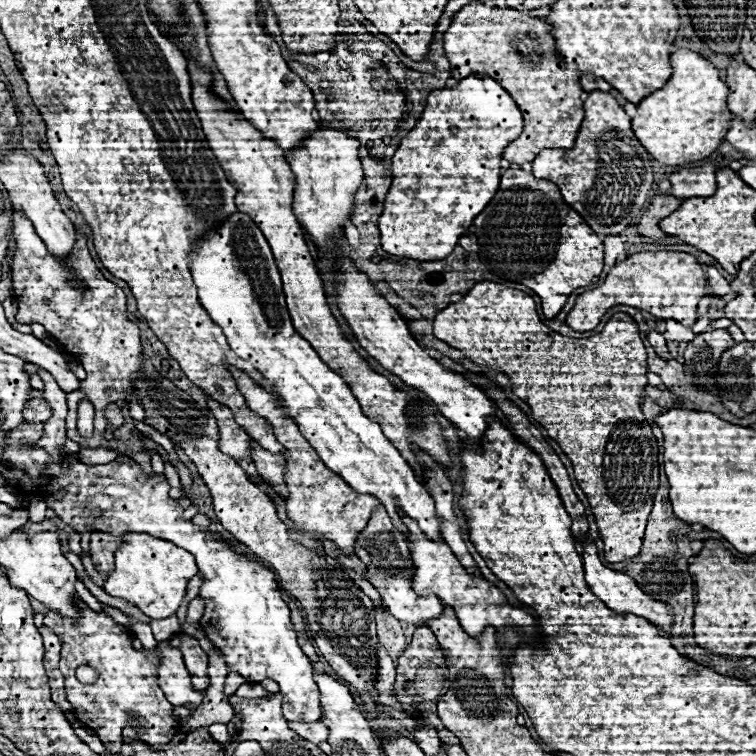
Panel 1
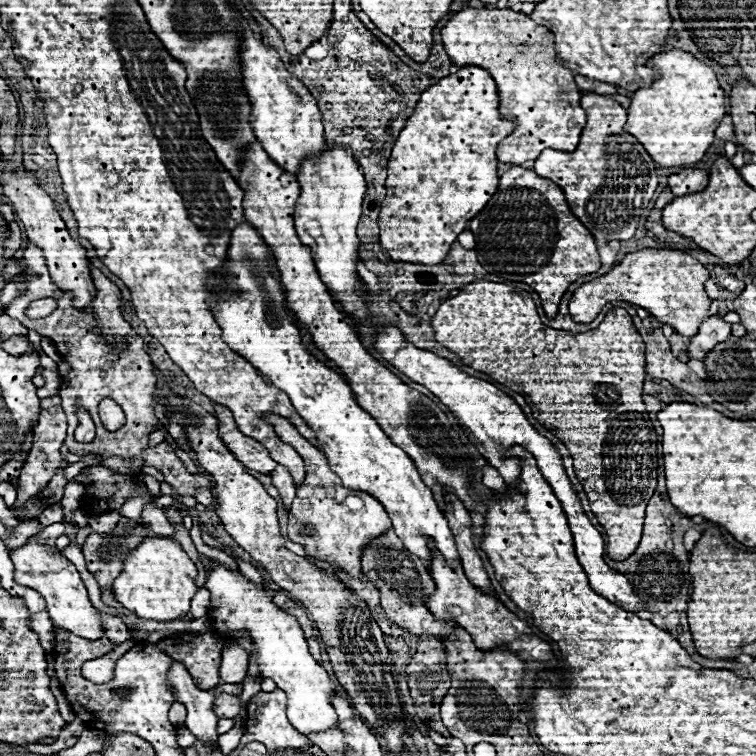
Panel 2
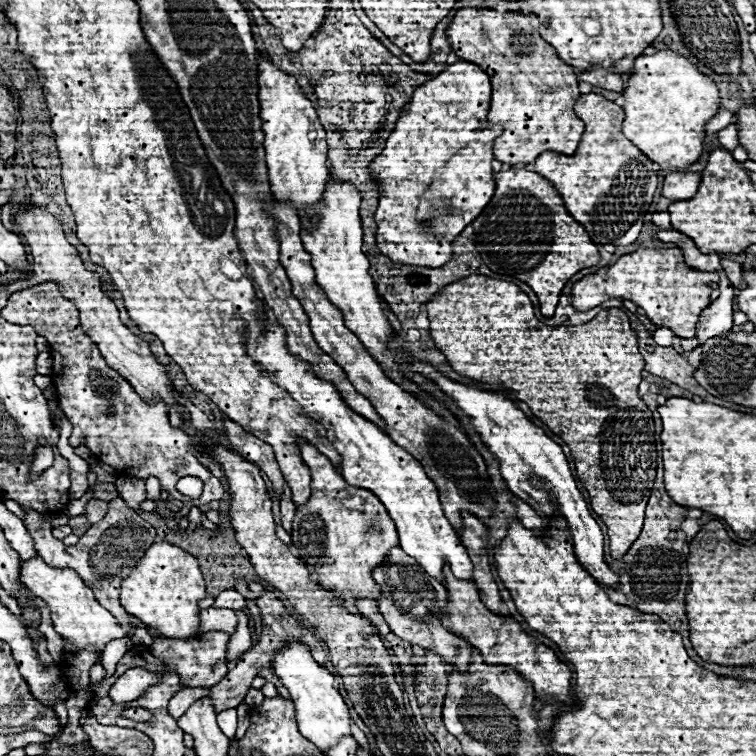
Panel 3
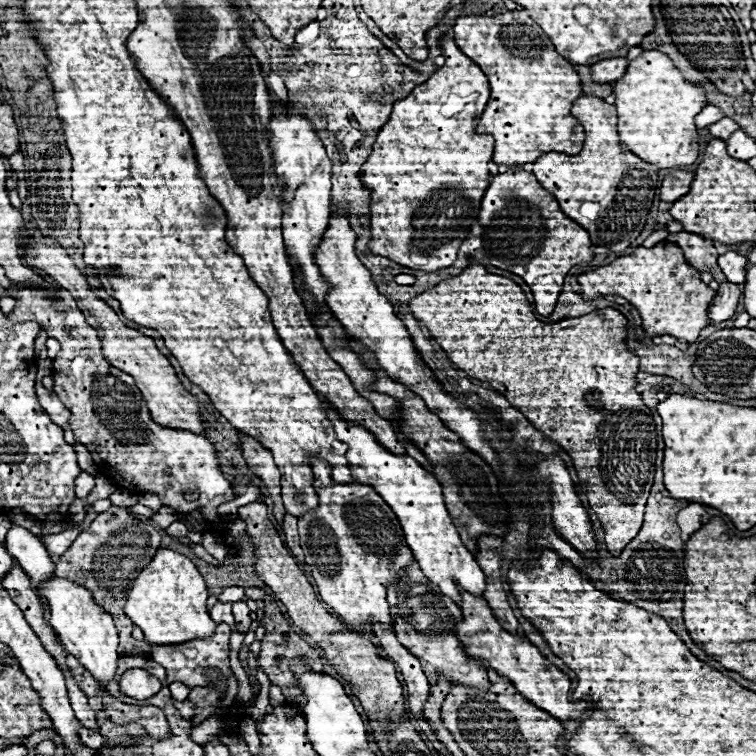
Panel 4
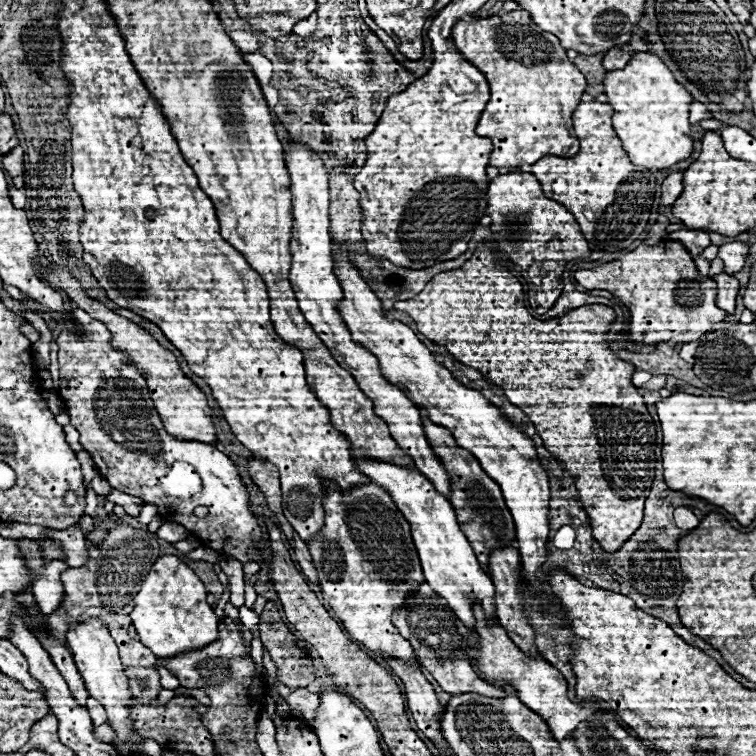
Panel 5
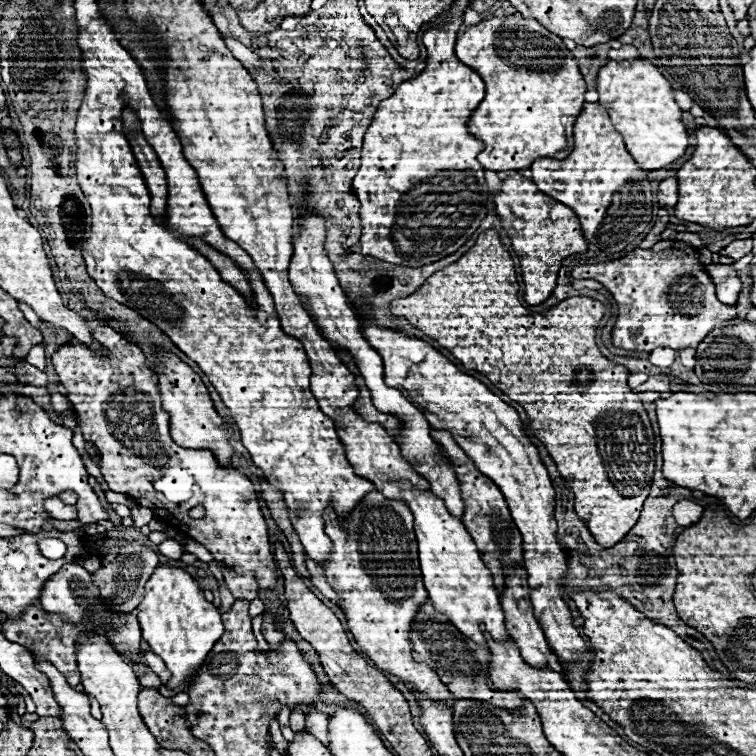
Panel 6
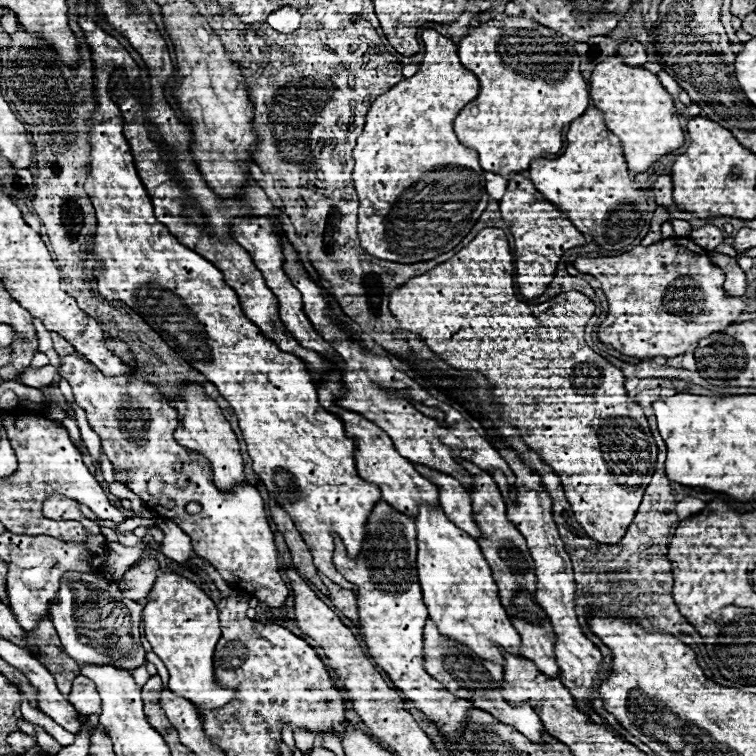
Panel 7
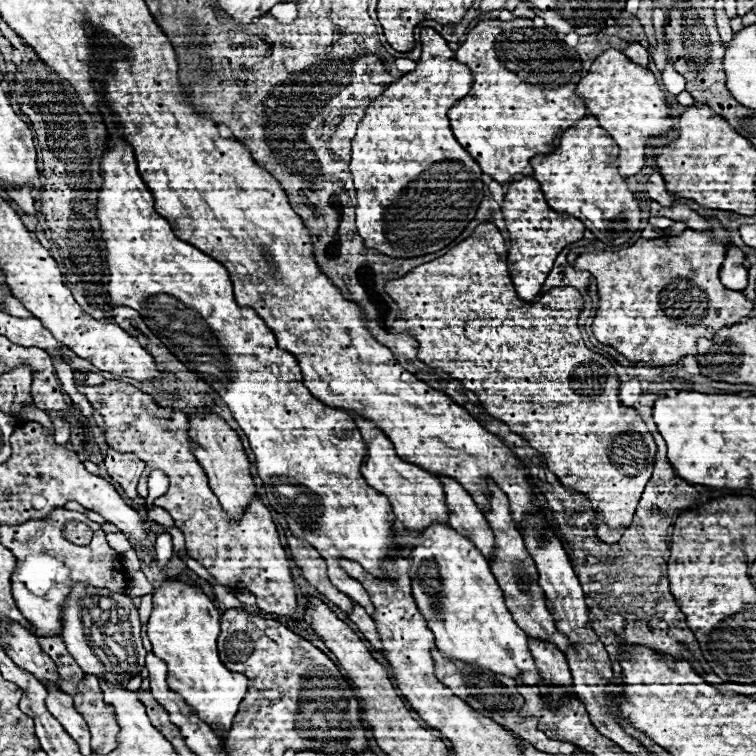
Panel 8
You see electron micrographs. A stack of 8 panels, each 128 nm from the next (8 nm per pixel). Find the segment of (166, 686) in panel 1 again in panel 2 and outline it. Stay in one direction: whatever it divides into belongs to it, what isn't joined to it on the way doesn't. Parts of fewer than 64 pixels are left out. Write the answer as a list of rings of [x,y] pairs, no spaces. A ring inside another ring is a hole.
[[[174,662],[172,672],[168,672],[168,682],[172,684],[172,692],[176,702],[182,702],[188,710],[184,726],[204,744],[216,744],[218,732],[218,716],[214,714],[214,696],[208,690],[196,688],[192,676],[188,676],[186,668],[180,662]]]

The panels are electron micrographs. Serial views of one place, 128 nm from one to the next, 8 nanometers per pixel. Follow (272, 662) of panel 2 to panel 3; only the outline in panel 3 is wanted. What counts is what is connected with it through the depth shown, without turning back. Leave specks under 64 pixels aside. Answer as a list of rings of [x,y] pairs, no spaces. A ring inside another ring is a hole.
[[[288,644],[288,648],[280,652],[280,658],[274,660],[274,674],[290,690],[302,736],[314,742],[320,752],[326,752],[328,748],[338,746],[342,736],[352,736],[354,720],[348,714],[348,706],[344,698],[334,688],[336,676],[330,674],[324,666],[320,666],[304,644]]]

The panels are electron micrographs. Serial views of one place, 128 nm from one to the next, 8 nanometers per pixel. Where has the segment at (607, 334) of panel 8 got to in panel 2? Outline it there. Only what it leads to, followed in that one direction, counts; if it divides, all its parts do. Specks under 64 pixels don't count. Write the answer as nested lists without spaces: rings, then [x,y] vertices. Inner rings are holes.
[[[644,248],[626,254],[612,270],[592,282],[582,284],[570,298],[570,314],[574,322],[592,322],[600,308],[612,300],[624,300],[644,308],[662,324],[672,326],[678,334],[692,338],[700,324],[708,318],[710,298],[704,292],[704,282],[710,280],[710,272],[690,254],[680,250],[654,250]]]

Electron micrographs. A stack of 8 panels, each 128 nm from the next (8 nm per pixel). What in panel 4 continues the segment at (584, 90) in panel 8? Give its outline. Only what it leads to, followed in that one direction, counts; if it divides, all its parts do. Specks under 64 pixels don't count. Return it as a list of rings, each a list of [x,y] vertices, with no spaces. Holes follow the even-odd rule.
[[[644,50],[636,60],[628,64],[626,74],[614,82],[616,112],[618,112],[618,134],[622,144],[640,156],[644,162],[656,164],[658,168],[676,168],[688,166],[698,158],[698,134],[694,126],[694,116],[704,108],[706,96],[704,90],[686,82],[672,60],[658,50]]]

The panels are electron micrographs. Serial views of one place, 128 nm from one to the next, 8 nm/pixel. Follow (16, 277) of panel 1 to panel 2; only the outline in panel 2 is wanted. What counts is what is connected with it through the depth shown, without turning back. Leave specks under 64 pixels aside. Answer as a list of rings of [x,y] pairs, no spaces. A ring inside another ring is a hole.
[[[28,242],[26,250],[24,250],[24,260],[26,260],[24,262],[24,274],[30,274],[30,276],[36,276],[36,278],[30,280],[28,290],[24,294],[20,294],[14,302],[8,304],[6,314],[20,320],[30,330],[32,330],[32,326],[36,326],[34,328],[36,332],[52,338],[60,360],[72,364],[70,374],[66,374],[62,378],[62,386],[60,386],[62,408],[68,416],[68,436],[64,440],[68,450],[76,456],[100,454],[104,458],[110,458],[110,456],[142,458],[144,466],[158,468],[164,474],[164,480],[172,488],[176,488],[176,492],[180,496],[194,496],[196,490],[212,490],[214,492],[212,478],[208,474],[200,474],[200,472],[190,474],[186,470],[184,462],[172,450],[170,442],[160,442],[156,446],[148,444],[150,434],[156,430],[156,424],[160,424],[160,420],[154,412],[154,406],[152,406],[154,404],[154,392],[156,392],[156,376],[152,374],[150,356],[142,348],[142,338],[130,328],[130,324],[120,314],[120,290],[118,290],[118,286],[114,282],[110,282],[100,270],[96,270],[92,266],[94,280],[98,282],[98,318],[96,318],[96,314],[90,312],[90,310],[76,310],[72,306],[72,296],[68,292],[60,292],[56,286],[52,286],[48,268],[44,264],[44,256],[40,256],[40,248],[36,248],[34,244]],[[40,298],[56,298],[58,308],[50,316],[46,316],[42,322],[32,324],[32,320],[26,316],[26,308],[32,300],[40,300]],[[104,300],[112,300],[112,302],[104,302]],[[96,328],[100,328],[100,336],[96,334]],[[110,342],[126,342],[128,346],[126,346],[126,350],[110,350],[108,348]],[[104,398],[116,400],[126,414],[126,424],[122,428],[118,428],[116,432],[108,432],[98,418],[98,404]],[[76,404],[80,404],[84,410],[88,410],[90,418],[96,422],[96,438],[90,444],[80,444],[80,442],[74,440],[74,430],[78,426]]]

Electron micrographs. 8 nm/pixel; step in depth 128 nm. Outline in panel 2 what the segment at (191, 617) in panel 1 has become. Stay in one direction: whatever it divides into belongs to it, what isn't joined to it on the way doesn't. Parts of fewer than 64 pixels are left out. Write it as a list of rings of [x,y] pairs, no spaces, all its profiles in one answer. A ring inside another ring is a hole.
[[[200,588],[196,592],[196,596],[192,598],[192,606],[190,606],[190,616],[192,618],[200,618],[208,614],[208,606],[210,606],[210,592],[206,588]]]

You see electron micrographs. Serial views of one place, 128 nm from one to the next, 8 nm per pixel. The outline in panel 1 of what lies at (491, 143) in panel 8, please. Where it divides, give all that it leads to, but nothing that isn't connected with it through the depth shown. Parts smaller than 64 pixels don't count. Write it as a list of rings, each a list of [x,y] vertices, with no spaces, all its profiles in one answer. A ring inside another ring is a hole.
[[[474,2],[454,14],[450,28],[444,32],[444,50],[452,76],[462,80],[472,72],[484,72],[492,76],[522,110],[524,130],[502,154],[502,158],[512,164],[532,162],[544,148],[572,148],[580,122],[584,120],[582,88],[578,84],[582,74],[562,66],[554,38],[546,26],[548,22],[540,18],[534,20],[524,12]]]

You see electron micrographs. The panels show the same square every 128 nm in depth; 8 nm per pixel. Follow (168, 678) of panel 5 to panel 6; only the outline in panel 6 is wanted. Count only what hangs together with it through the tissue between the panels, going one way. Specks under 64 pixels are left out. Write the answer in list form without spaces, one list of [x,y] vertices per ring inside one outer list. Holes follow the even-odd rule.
[[[150,648],[144,652],[144,660],[146,660],[146,664],[160,676],[160,680],[162,680],[162,684],[166,684],[168,682],[168,670],[164,668],[164,662],[160,660],[160,656],[156,656]]]

